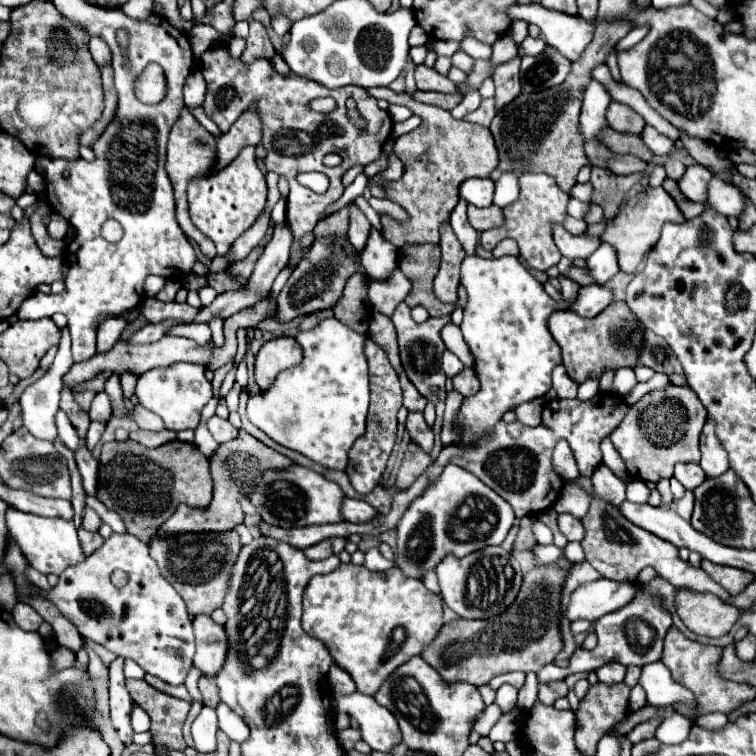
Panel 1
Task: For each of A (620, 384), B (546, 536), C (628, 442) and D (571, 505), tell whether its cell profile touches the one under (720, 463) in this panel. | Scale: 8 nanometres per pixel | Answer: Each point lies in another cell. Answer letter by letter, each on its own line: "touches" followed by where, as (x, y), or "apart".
A: apart
B: apart
C: touches (699, 442)
D: apart

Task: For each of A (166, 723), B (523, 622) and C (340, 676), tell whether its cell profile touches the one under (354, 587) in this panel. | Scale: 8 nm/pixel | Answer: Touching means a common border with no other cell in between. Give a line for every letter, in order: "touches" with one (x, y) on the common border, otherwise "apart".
A: apart
B: touches (431, 640)
C: touches (347, 673)

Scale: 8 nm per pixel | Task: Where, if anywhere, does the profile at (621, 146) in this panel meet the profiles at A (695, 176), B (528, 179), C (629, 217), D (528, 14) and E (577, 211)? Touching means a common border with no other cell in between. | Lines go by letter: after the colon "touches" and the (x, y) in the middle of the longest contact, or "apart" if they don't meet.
A: apart
B: apart
C: apart
D: apart
E: apart

